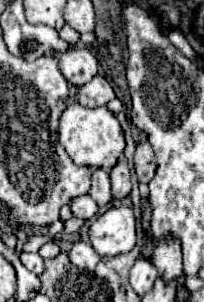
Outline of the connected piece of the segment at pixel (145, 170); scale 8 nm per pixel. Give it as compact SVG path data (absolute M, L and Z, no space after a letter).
M141 142L137 144L137 152L135 152L135 172L139 182L151 182L151 178L155 176L155 158L153 158L153 148L149 146L149 142Z

